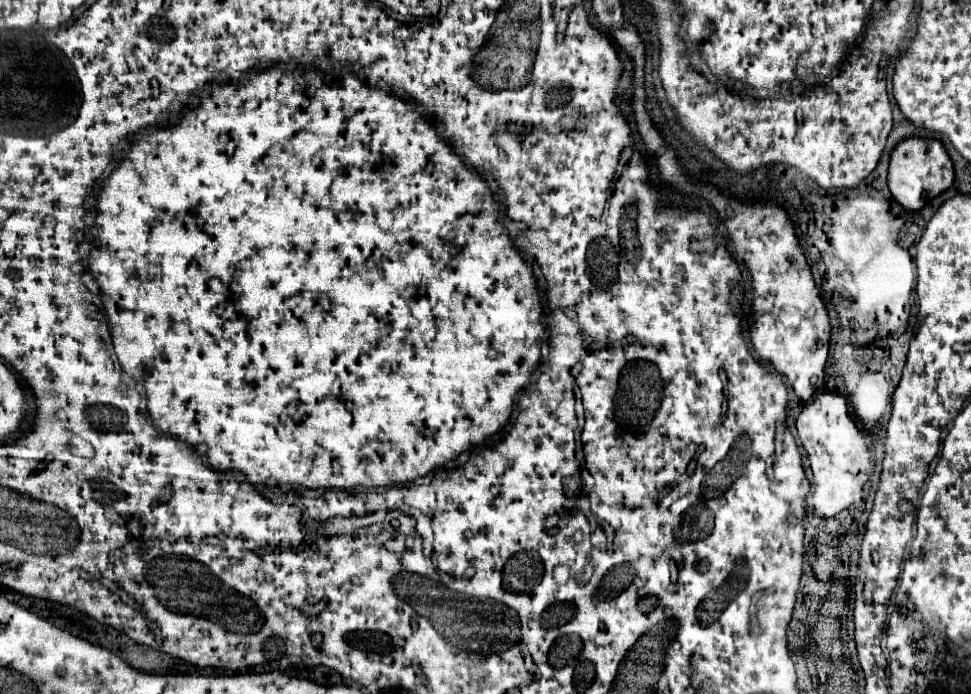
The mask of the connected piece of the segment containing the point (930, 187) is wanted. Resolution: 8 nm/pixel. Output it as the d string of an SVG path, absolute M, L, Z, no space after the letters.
M909 136L901 140L891 152L889 176L887 176L889 190L893 198L907 210L921 210L925 206L925 192L927 192L927 198L933 198L941 194L943 190L947 190L953 184L954 179L953 164L941 140Z

